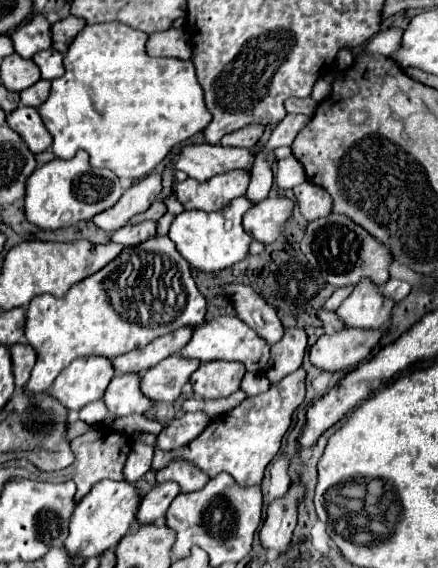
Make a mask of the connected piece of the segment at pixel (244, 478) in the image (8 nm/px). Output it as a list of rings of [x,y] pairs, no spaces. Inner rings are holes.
[[[300,367],[294,373],[286,375],[282,381],[278,381],[276,385],[270,385],[266,393],[248,397],[236,409],[210,421],[210,425],[186,447],[174,453],[158,451],[154,455],[152,469],[160,471],[172,461],[182,459],[182,461],[190,461],[192,465],[198,465],[198,469],[206,473],[208,477],[216,477],[218,473],[230,473],[238,485],[244,485],[244,487],[260,485],[266,465],[278,453],[282,437],[290,427],[292,413],[304,401],[304,393],[306,393],[306,371]]]

